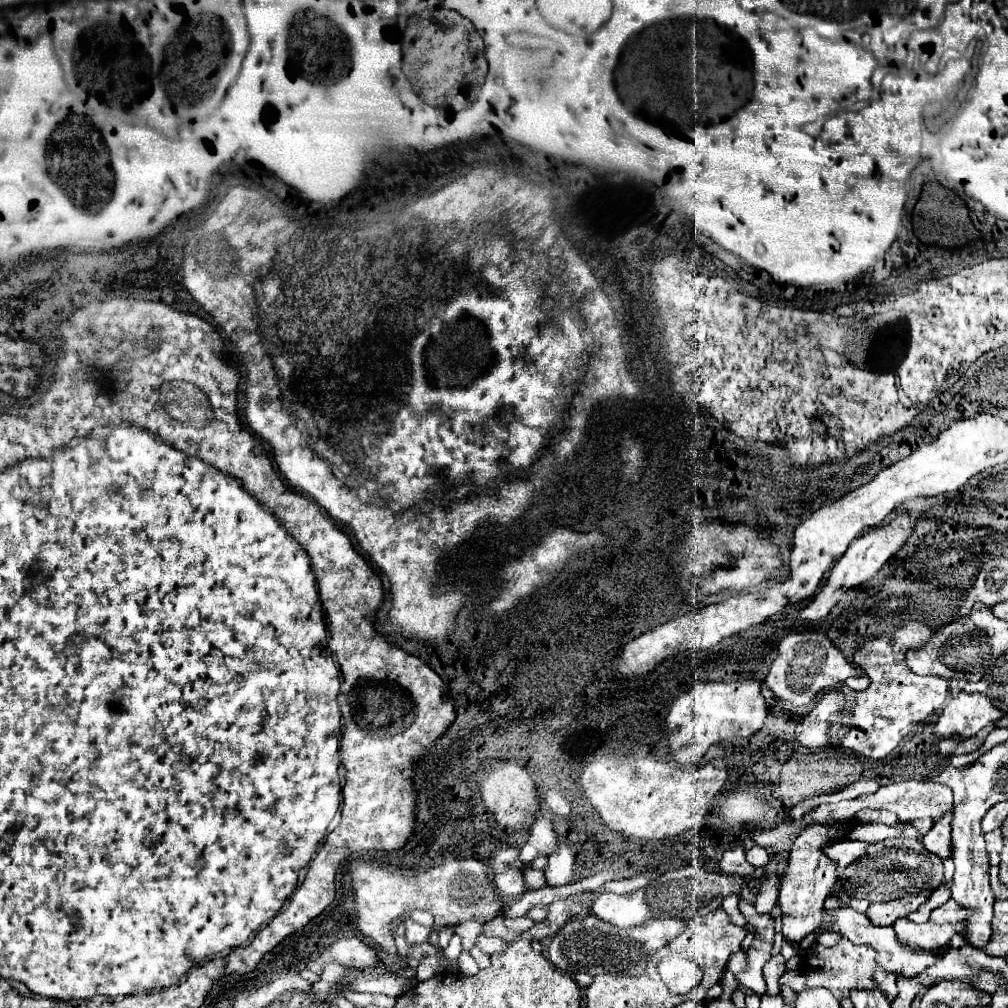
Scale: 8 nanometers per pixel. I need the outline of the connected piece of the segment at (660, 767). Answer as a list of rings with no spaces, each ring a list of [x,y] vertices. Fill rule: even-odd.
[[[606,755],[584,767],[582,789],[610,829],[638,839],[664,839],[684,833],[696,823],[702,823],[710,811],[710,801],[720,793],[726,777],[728,767],[724,759],[712,759],[700,767],[682,767],[672,759],[666,761],[656,757],[638,759],[632,755]]]

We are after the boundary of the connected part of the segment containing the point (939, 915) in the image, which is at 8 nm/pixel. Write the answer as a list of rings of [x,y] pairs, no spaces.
[[[946,901],[944,905],[932,909],[930,913],[930,923],[960,923],[964,919],[964,911],[960,911],[960,907],[956,907],[956,901]]]

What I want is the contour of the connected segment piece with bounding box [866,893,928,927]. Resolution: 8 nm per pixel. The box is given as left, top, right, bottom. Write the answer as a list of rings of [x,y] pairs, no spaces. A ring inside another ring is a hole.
[[[920,893],[916,897],[904,897],[904,899],[896,899],[890,903],[872,903],[866,911],[866,917],[870,919],[872,925],[878,927],[888,927],[892,925],[896,919],[906,917],[908,913],[916,911],[924,901],[928,899],[928,893]]]

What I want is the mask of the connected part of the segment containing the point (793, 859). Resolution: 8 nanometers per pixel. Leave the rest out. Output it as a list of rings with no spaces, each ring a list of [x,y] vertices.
[[[812,825],[812,827],[806,827],[792,845],[788,867],[786,867],[786,873],[782,875],[780,895],[778,895],[778,907],[782,909],[782,935],[792,947],[796,947],[806,935],[814,933],[816,927],[822,923],[824,899],[830,895],[832,887],[838,881],[838,865],[824,855],[822,847],[844,837],[844,831],[846,831],[846,825],[840,825],[840,827]]]

